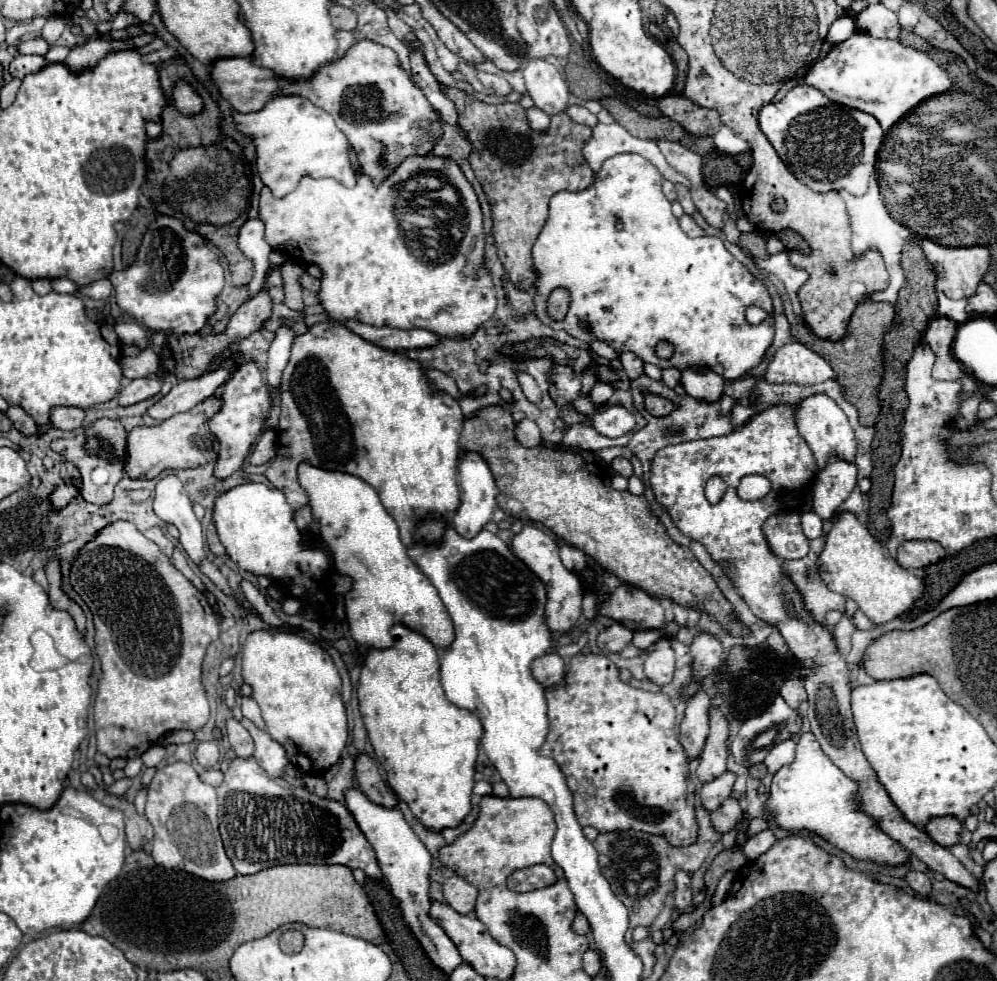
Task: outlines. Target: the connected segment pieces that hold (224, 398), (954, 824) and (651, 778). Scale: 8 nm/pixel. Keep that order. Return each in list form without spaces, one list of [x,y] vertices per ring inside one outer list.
[[[243,362],[237,372],[221,386],[221,410],[209,420],[209,428],[211,432],[217,436],[219,440],[219,456],[215,462],[215,470],[213,476],[223,480],[229,478],[235,470],[241,468],[245,456],[249,454],[251,446],[255,444],[255,440],[263,434],[263,426],[265,426],[265,418],[269,414],[269,390],[267,384],[263,382],[263,376],[257,368],[257,364],[253,362]]]
[[[941,816],[927,822],[927,834],[941,846],[953,846],[959,842],[959,832],[963,824],[955,816]]]
[[[577,654],[569,662],[569,670],[565,674],[563,684],[547,688],[545,698],[547,698],[547,716],[549,716],[551,728],[549,728],[549,734],[547,734],[547,740],[545,740],[545,746],[541,748],[541,752],[545,756],[551,756],[559,764],[561,772],[565,774],[569,790],[573,792],[573,798],[575,798],[575,816],[577,816],[581,826],[593,826],[601,834],[613,832],[613,830],[647,832],[647,834],[663,836],[671,846],[689,846],[697,840],[699,824],[695,818],[695,808],[691,804],[687,804],[687,776],[689,776],[687,756],[685,756],[683,746],[679,744],[679,738],[675,734],[675,715],[679,715],[679,712],[677,712],[675,704],[671,702],[671,698],[663,690],[656,693],[647,692],[647,690],[639,690],[639,688],[633,688],[633,686],[621,682],[619,668],[605,654]]]

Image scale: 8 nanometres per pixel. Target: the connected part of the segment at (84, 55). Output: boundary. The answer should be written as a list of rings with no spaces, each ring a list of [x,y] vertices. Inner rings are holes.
[[[141,34],[137,38],[131,40],[101,40],[101,38],[91,38],[85,46],[73,48],[69,52],[69,58],[65,60],[65,64],[79,72],[85,68],[93,68],[105,54],[113,52],[113,50],[121,50],[121,48],[141,48],[149,42],[155,40],[155,34]]]

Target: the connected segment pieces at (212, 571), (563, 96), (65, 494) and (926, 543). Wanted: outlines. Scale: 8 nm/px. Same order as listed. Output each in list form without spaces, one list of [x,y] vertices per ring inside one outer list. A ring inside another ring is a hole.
[[[165,476],[163,480],[159,480],[159,484],[157,484],[157,488],[155,488],[155,504],[153,504],[153,508],[155,508],[155,514],[157,514],[161,520],[165,520],[167,524],[177,526],[177,530],[181,532],[179,542],[181,542],[183,550],[185,550],[187,556],[201,568],[201,572],[203,572],[223,594],[235,598],[235,594],[233,594],[233,590],[231,590],[227,578],[221,574],[221,570],[219,570],[219,568],[207,558],[207,554],[205,554],[205,538],[203,538],[203,532],[201,532],[201,522],[195,518],[195,514],[193,514],[193,510],[191,510],[191,502],[189,502],[189,498],[187,498],[187,494],[185,494],[185,490],[183,490],[183,484],[181,484],[181,480],[179,480],[177,476]]]
[[[533,58],[527,62],[525,84],[535,106],[541,108],[545,114],[553,116],[567,108],[569,88],[561,72],[545,58]]]
[[[67,480],[65,484],[61,484],[61,486],[55,486],[55,490],[49,494],[49,502],[51,502],[51,506],[53,506],[53,510],[63,510],[65,506],[69,506],[69,502],[73,500],[73,498],[77,498],[81,494],[81,490],[77,488],[77,484],[75,484],[75,480]]]
[[[907,540],[897,550],[897,562],[903,568],[925,568],[943,556],[945,550],[933,540]]]

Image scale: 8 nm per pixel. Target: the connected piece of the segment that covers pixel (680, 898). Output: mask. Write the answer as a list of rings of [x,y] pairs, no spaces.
[[[679,870],[675,874],[675,908],[679,908],[681,912],[693,910],[693,906],[691,906],[691,882],[689,882],[689,874],[683,870]]]

